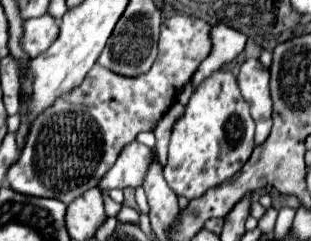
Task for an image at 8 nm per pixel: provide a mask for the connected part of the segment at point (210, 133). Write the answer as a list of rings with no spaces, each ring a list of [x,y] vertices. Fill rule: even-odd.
[[[218,69],[212,77],[204,79],[192,93],[184,115],[172,127],[168,163],[164,167],[164,179],[172,191],[186,199],[196,199],[230,179],[252,155],[254,127],[256,123],[252,121],[250,107],[230,71]]]

